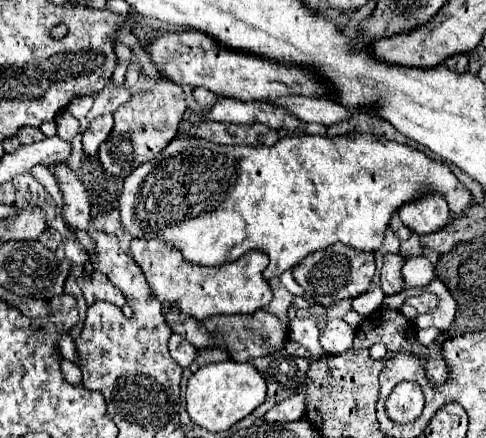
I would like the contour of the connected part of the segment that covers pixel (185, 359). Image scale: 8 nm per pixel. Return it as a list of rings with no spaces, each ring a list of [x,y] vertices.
[[[172,334],[170,354],[182,368],[188,368],[192,364],[192,360],[196,358],[196,348],[190,342],[186,342],[180,334]]]

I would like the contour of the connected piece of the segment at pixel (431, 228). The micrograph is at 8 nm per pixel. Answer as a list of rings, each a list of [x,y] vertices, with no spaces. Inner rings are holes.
[[[438,194],[424,196],[420,200],[404,204],[398,216],[402,224],[416,232],[418,236],[438,232],[450,222],[450,210],[446,206],[446,200]]]

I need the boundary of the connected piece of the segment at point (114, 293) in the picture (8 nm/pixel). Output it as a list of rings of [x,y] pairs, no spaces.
[[[94,272],[92,276],[82,274],[78,278],[78,286],[82,288],[84,298],[86,298],[88,304],[94,304],[98,300],[106,300],[106,302],[116,304],[120,308],[126,304],[124,294],[120,290],[116,290],[116,286],[102,272]]]

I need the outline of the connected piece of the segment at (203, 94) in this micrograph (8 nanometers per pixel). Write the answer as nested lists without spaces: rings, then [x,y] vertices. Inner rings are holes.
[[[194,88],[194,98],[196,98],[196,102],[198,102],[202,108],[212,106],[212,104],[216,102],[216,96],[214,96],[210,90],[206,90],[206,88]]]

